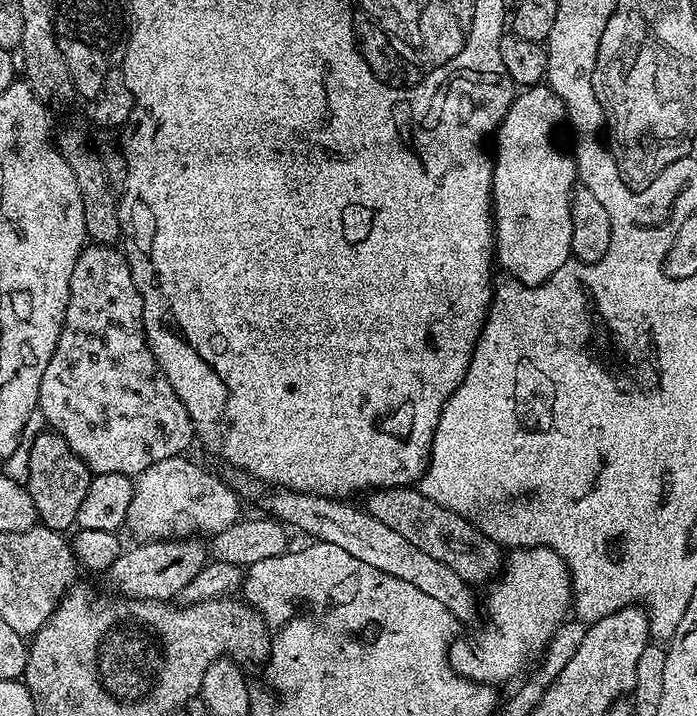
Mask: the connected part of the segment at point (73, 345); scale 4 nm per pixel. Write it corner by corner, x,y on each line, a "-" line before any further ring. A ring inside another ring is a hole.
95,242
89,243
80,252
78,262
74,262
74,274
70,274
70,294
66,306
66,318
54,354
42,374
38,412
39,415
44,415
44,420
48,423
45,425
51,431
57,432
62,438
66,438
70,450
74,450
74,454
78,454
78,458
82,458
82,462
93,474
126,474
135,478
150,466
154,466
154,462
162,462
162,458
185,455
189,451
187,448
194,444
190,414
184,403
174,394
166,374
158,366
152,349
148,346
148,340
144,336
144,303
140,297
138,286
132,277
132,268
128,265
123,251
117,250
115,247

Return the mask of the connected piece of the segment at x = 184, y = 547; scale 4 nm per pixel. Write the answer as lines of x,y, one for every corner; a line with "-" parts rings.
173,538
137,543
138,546
125,549
113,562
108,577
120,582
123,595
133,599
167,601
178,596
194,577
204,568
208,550
196,538

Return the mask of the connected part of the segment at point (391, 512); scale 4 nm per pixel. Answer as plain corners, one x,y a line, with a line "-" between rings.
419,487
385,488
373,491
371,496
370,511
374,518
378,518
383,524
390,526
390,530
394,530
394,534
402,534
402,538
406,538
406,542
419,544
422,550
426,550
426,554
446,562
446,566
450,566
450,570
454,570
454,574
458,574
469,584
479,586
483,580
491,581
501,571
501,545
496,544
487,534
481,532
473,521
459,516
449,508
442,507
441,504
429,503
427,505
428,513
425,514
424,521
420,524
422,497

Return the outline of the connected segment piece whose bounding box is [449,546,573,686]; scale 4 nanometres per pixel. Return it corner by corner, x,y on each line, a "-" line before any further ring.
529,546
509,556
512,557
507,557
506,567
488,592
488,625
465,640
453,640
449,653
453,668
467,679
493,686
514,679
528,660
536,660
573,607
572,576
555,550

